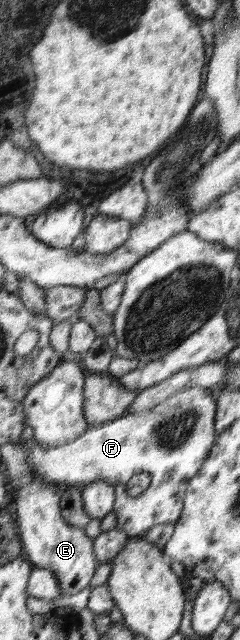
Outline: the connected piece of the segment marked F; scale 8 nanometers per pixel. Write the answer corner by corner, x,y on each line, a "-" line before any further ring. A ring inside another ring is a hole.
194,386
174,392
168,399
156,407
150,408
150,411
142,411
138,415
119,416
110,423
100,425
100,427
92,427
76,442
70,442
64,446
46,448
46,445
40,444
35,438
28,441
20,440
19,442
22,447
28,449
28,465
32,467
34,475
44,477
50,483
60,484
64,482
73,486
88,485
91,482
101,480
112,484
116,489
116,505
113,506
112,511
118,517
116,528
126,533
128,537
135,537
135,535
141,534
154,525
174,524
181,517
183,513
182,501
185,501
184,493
188,493
188,483
200,473
205,459
209,458
213,444
217,440
216,412
217,400
213,390
-
142,472
152,476
150,487
136,497
127,495
126,484
134,475

